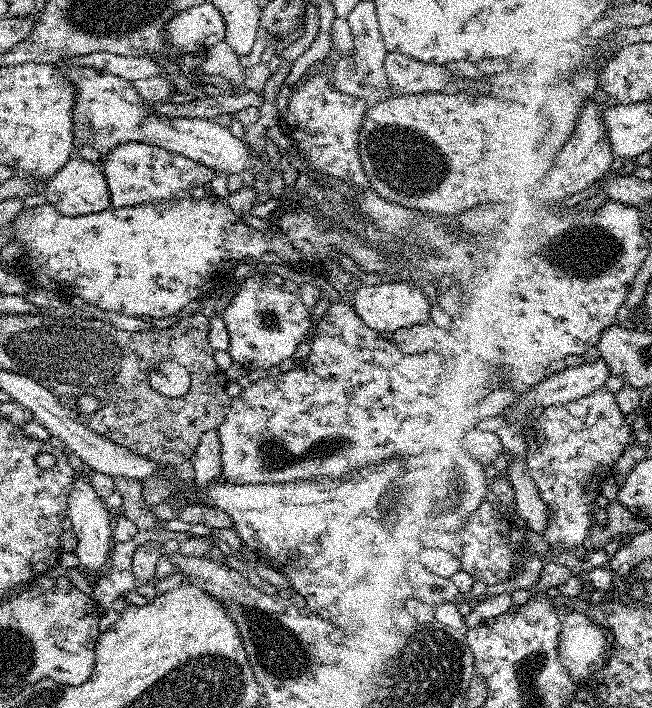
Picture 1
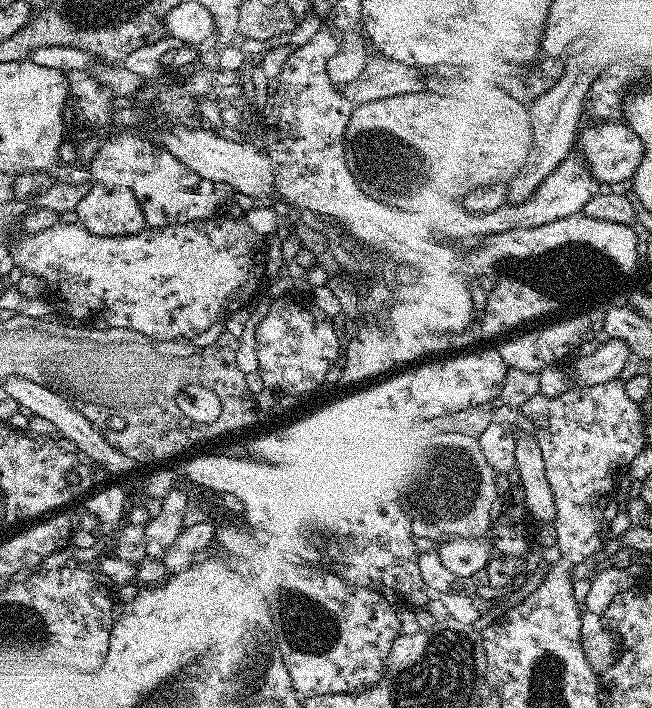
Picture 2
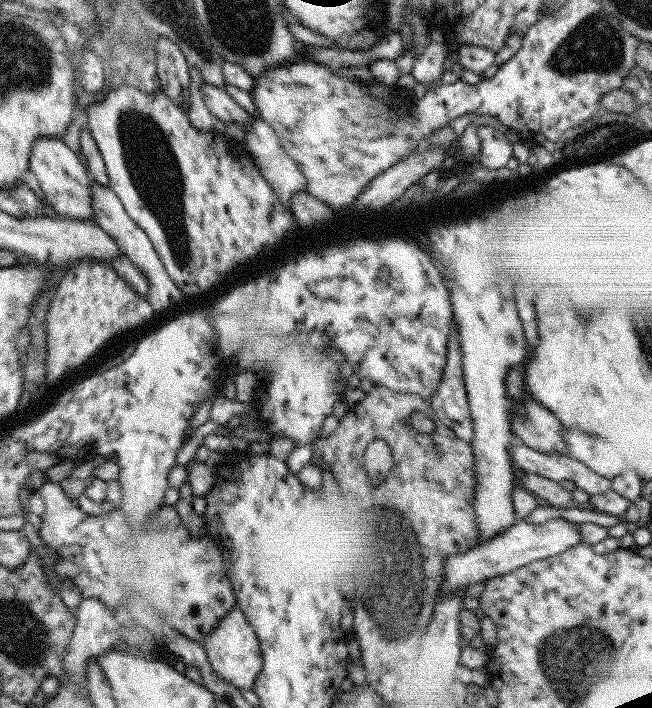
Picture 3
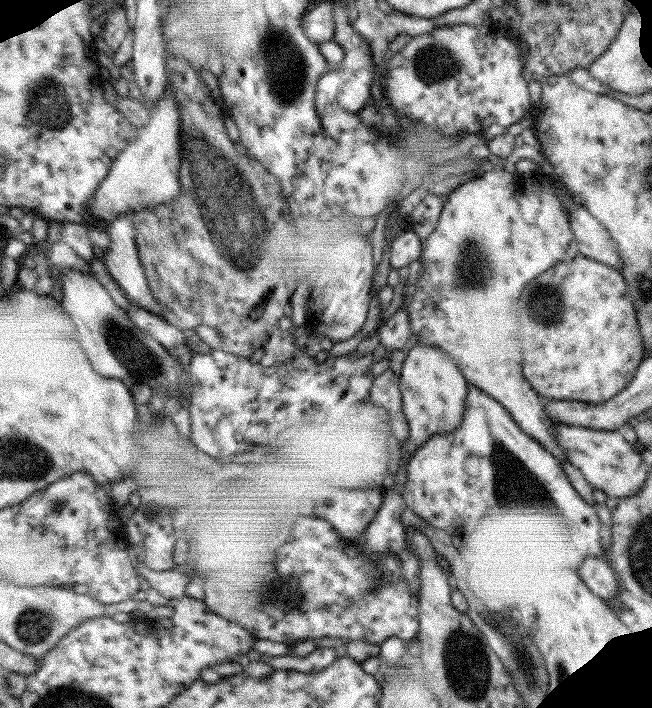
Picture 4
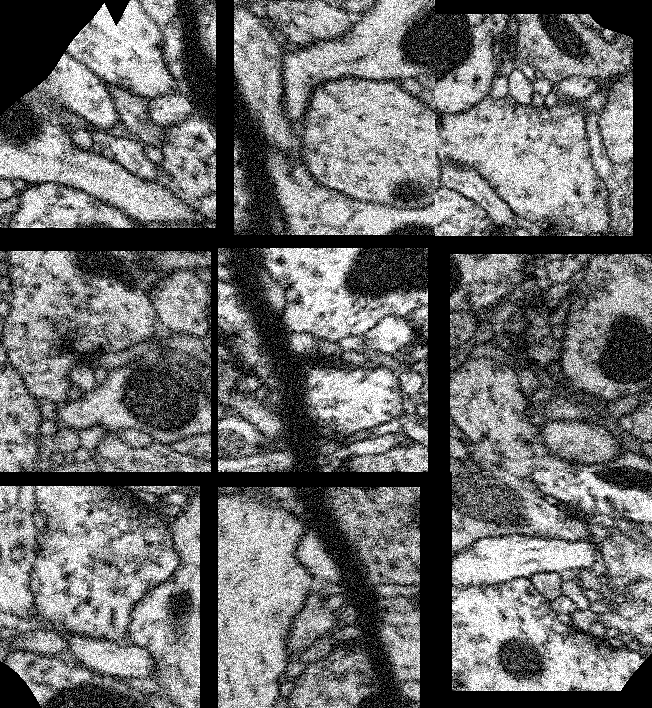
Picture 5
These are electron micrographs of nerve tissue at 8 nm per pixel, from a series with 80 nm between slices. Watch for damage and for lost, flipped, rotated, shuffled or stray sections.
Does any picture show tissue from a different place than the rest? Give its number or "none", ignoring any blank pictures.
none

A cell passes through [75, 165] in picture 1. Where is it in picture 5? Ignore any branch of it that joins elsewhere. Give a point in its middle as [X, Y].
[581, 441]

